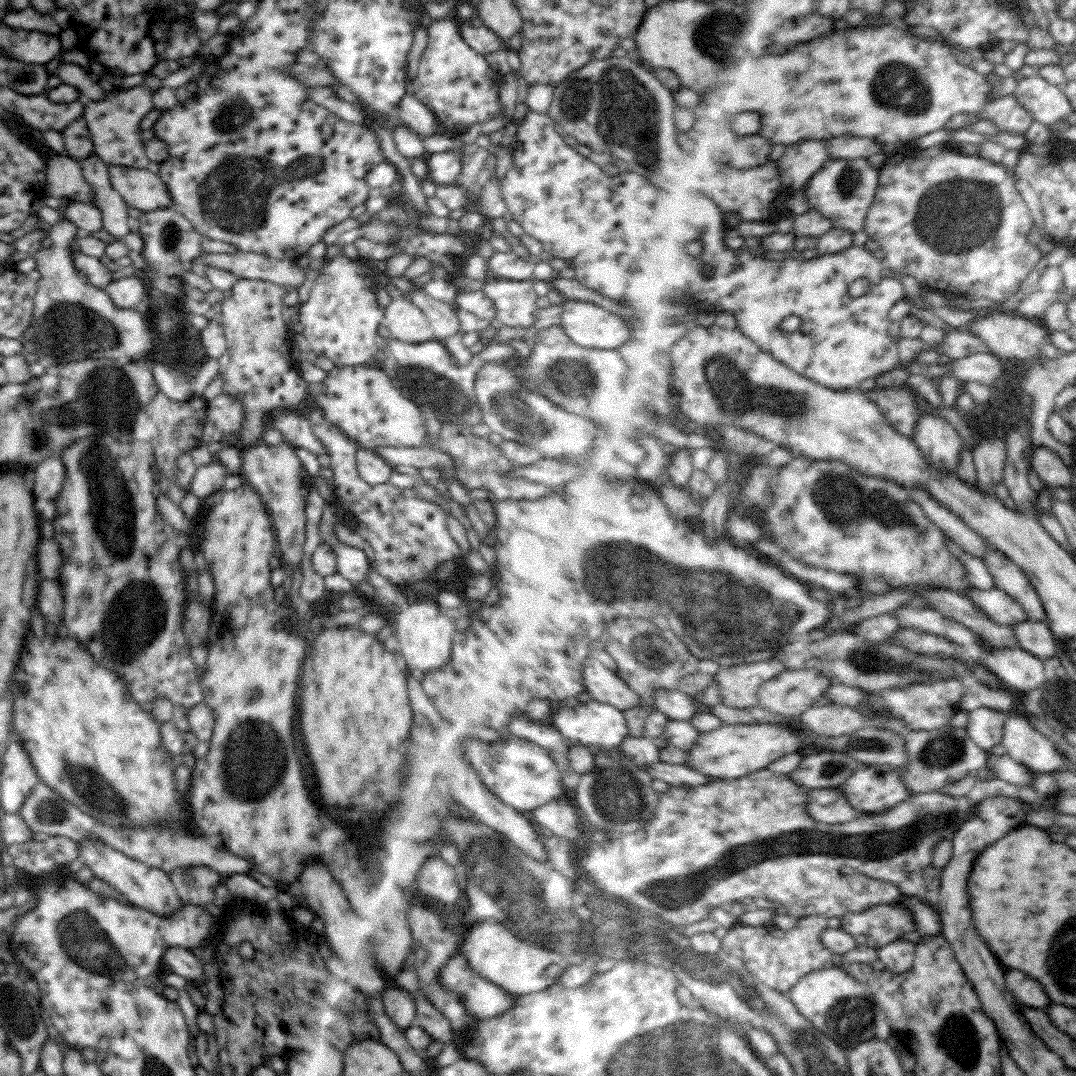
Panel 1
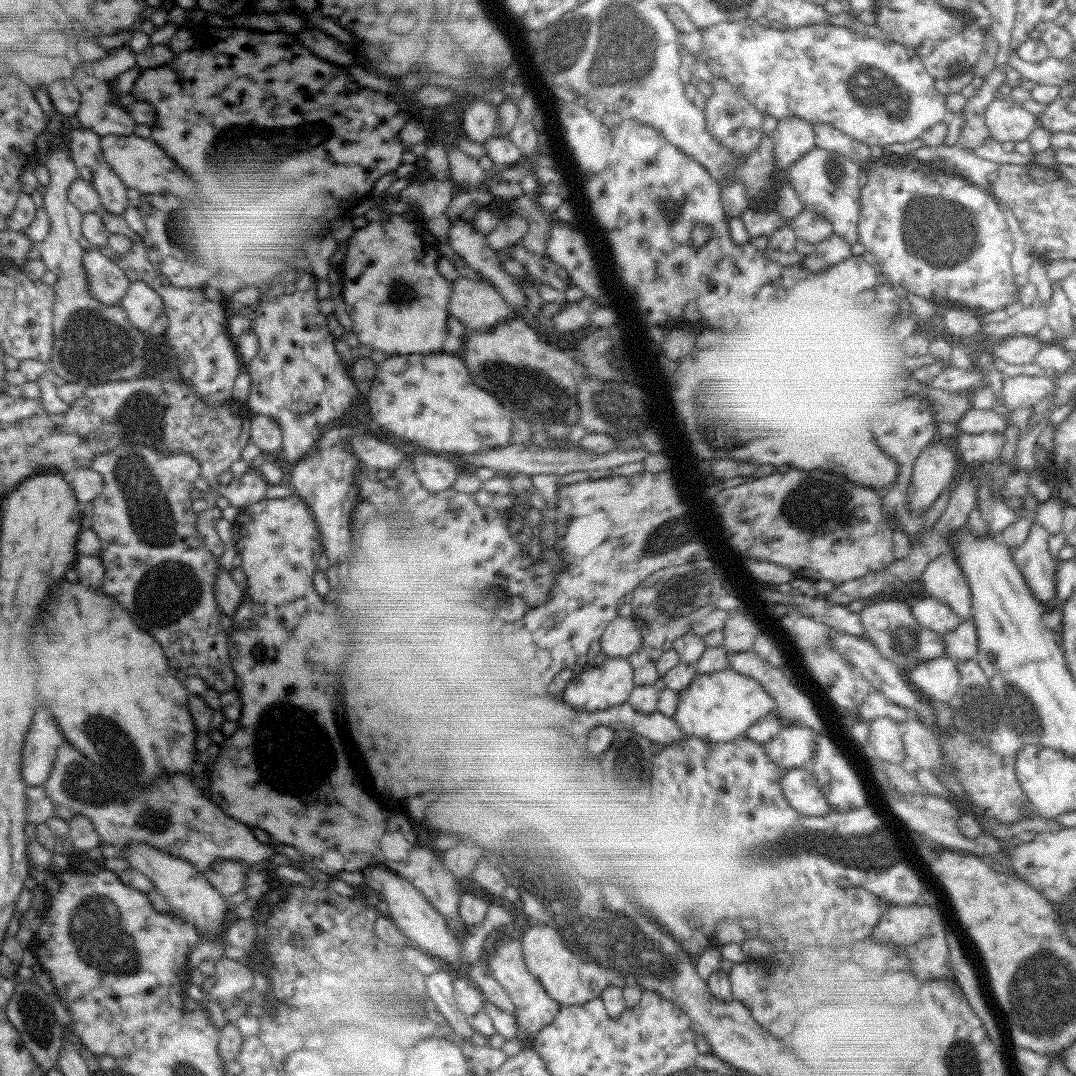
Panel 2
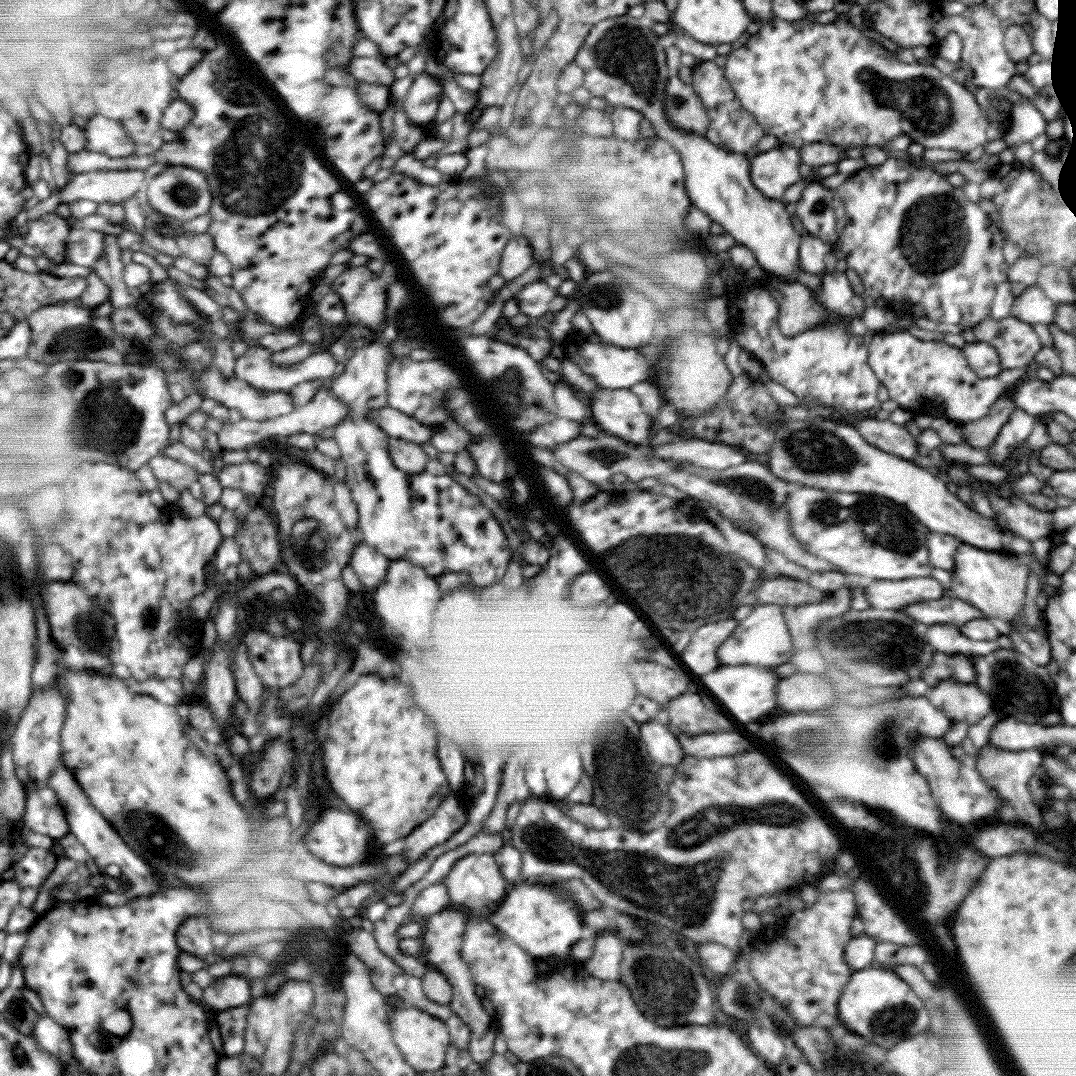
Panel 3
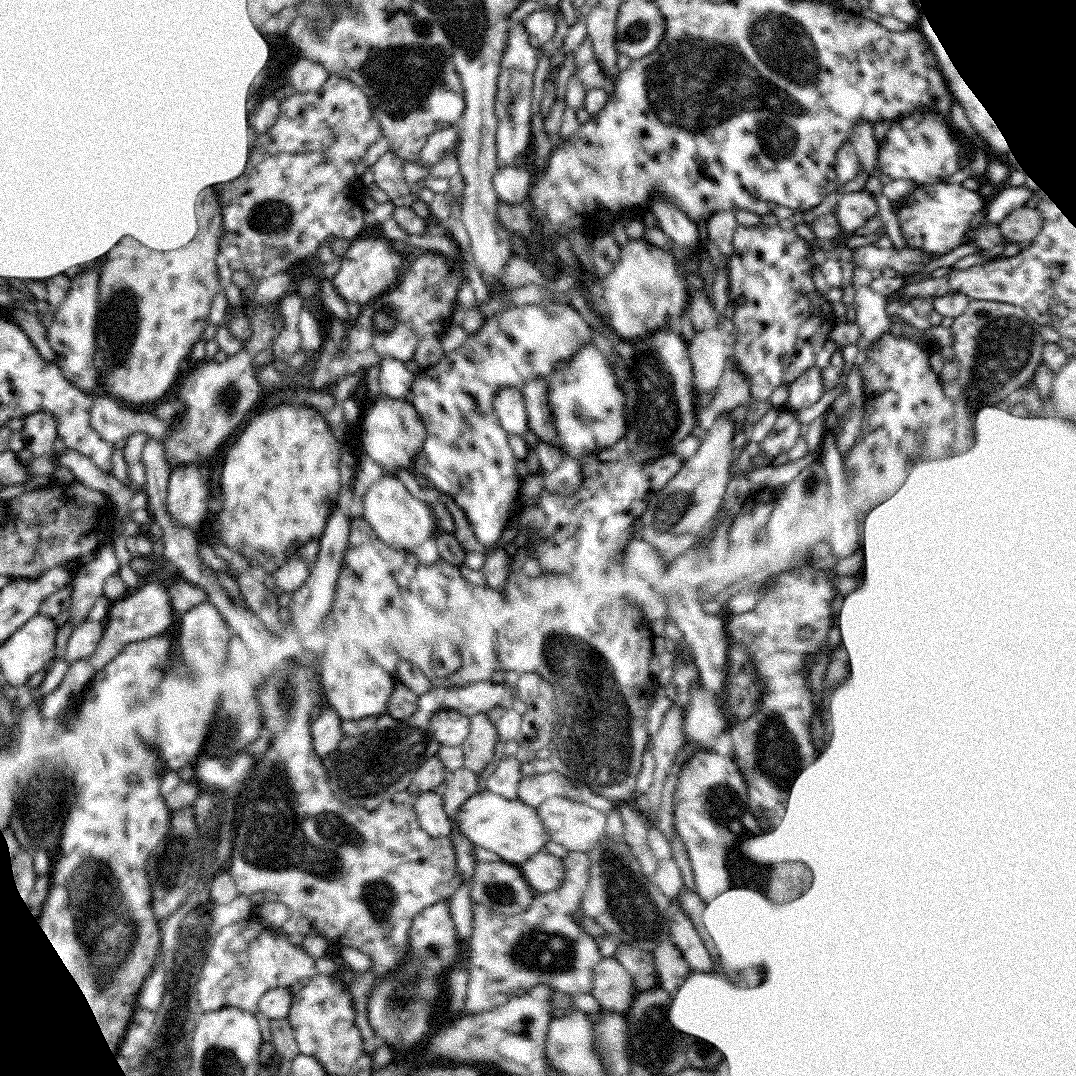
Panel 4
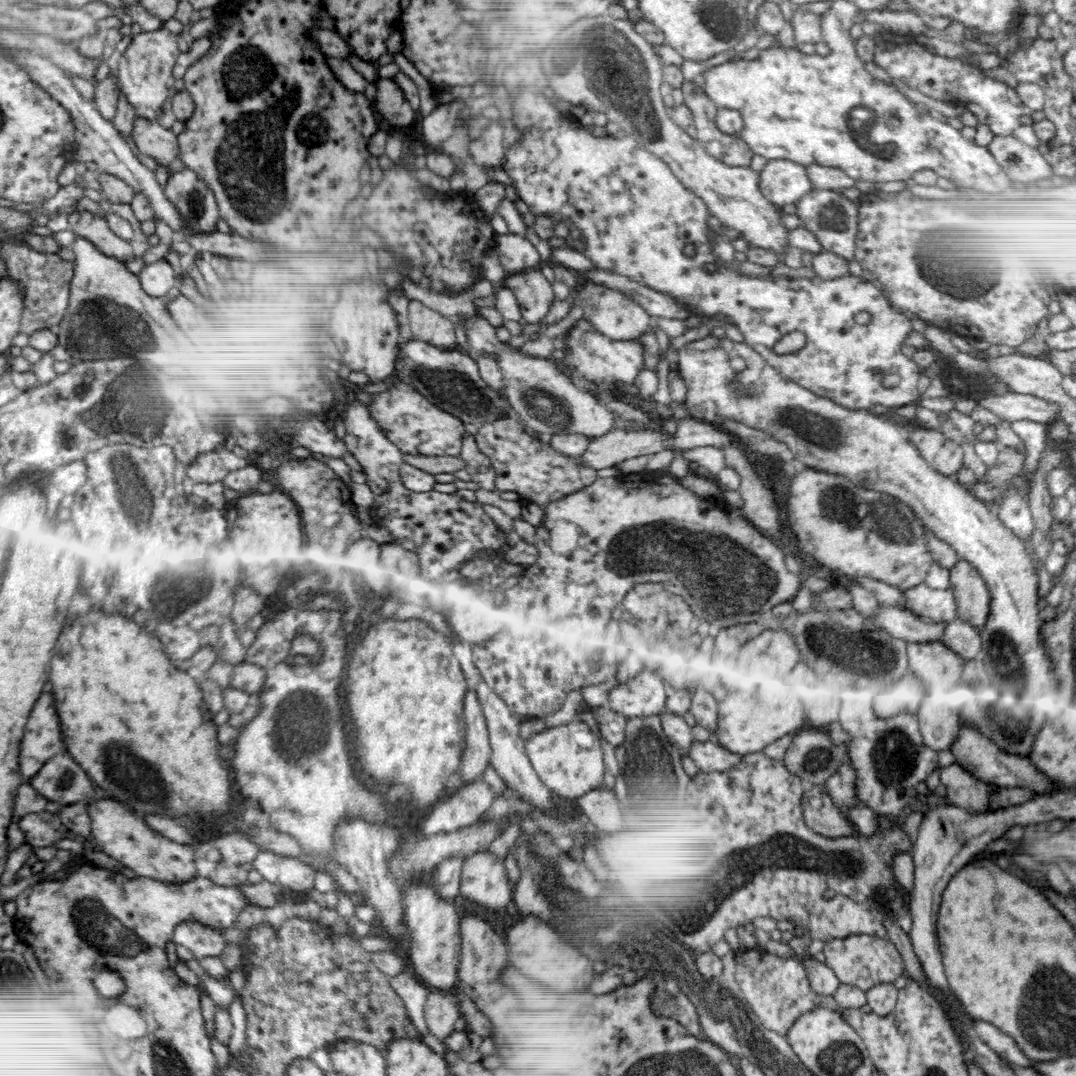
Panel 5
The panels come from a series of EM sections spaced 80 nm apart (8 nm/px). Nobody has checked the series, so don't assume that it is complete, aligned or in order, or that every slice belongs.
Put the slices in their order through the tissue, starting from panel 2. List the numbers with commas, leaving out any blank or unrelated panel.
2, 1, 5, 4, 3

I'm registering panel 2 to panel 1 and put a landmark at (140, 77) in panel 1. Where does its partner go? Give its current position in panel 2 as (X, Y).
(127, 29)

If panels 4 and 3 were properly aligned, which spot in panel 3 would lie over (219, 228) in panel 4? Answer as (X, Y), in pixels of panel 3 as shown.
(126, 672)

